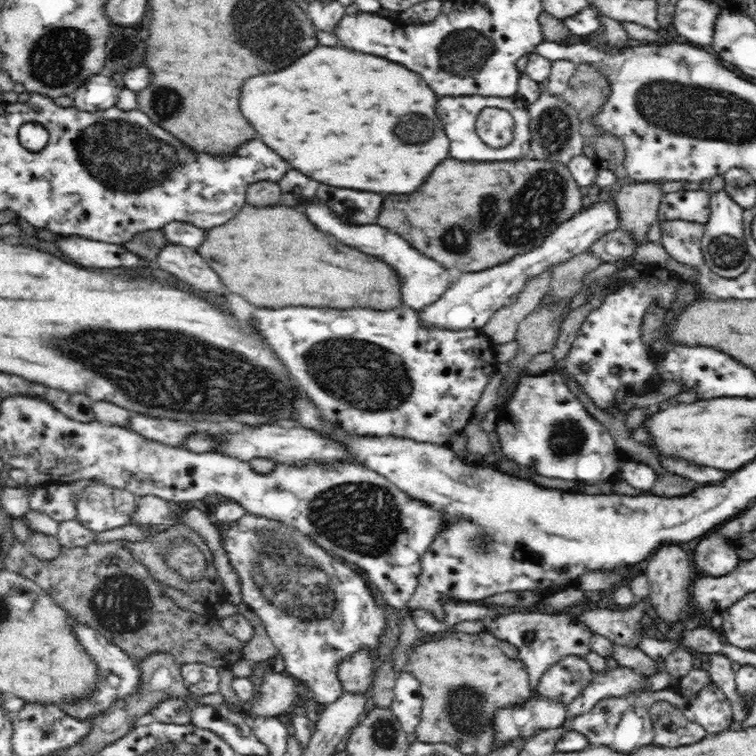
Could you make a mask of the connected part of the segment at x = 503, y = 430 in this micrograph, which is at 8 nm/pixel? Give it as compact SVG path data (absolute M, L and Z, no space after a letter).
M558 372L534 376L526 374L520 377L514 395L500 409L500 417L494 430L498 434L502 454L520 466L532 468L541 476L560 478L560 480L580 480L580 482L613 482L616 474L621 474L625 483L632 488L641 490L646 495L652 495L651 490L654 492L656 480L660 476L650 466L636 463L622 455L608 429L586 412L584 404L570 392L566 380Z

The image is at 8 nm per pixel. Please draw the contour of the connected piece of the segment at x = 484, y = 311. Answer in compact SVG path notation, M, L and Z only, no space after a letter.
M612 200L591 204L576 213L568 222L564 222L556 232L552 232L552 236L548 236L546 242L542 242L542 246L537 246L526 254L513 256L506 264L498 264L490 270L464 274L460 280L458 278L453 280L452 286L446 288L436 302L416 310L420 325L454 331L472 328L482 330L499 308L513 302L512 298L527 285L527 282L530 282L530 279L559 267L577 254L588 251L596 240L616 229L618 229L618 213L614 210Z

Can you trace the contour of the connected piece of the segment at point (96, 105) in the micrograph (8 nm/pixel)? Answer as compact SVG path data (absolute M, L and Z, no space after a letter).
M88 76L70 95L74 98L73 106L78 110L96 112L115 106L120 87L110 76Z

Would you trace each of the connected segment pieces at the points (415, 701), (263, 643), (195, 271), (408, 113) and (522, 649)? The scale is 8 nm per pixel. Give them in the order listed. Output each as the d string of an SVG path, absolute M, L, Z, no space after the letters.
M411 675L399 676L395 680L394 692L391 711L400 721L402 728L412 734L421 721L423 698L420 681Z
M244 603L236 605L236 609L253 626L252 638L244 642L242 648L243 658L248 661L260 662L277 657L279 655L278 648L274 646L272 639L267 635L267 630L259 617Z
M167 243L159 252L156 262L164 272L170 272L194 292L206 292L226 298L226 290L212 268L198 258L195 249Z
M318 46L284 70L246 80L242 84L240 110L268 148L312 180L376 194L410 194L424 184L436 164L448 158L450 140L446 140L442 122L434 114L437 98L418 74L400 64L348 48Z
M538 612L513 613L485 621L485 630L500 640L506 640L518 648L519 659L526 667L530 688L537 692L542 675L564 656L584 658L590 652L590 638L593 632L578 623L568 613L541 614Z

